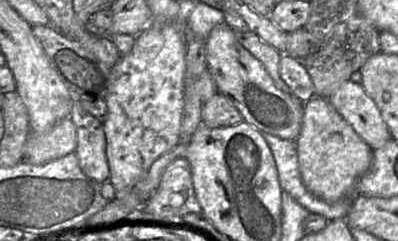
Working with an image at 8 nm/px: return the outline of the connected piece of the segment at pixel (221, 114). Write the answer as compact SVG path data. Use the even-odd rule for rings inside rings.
M221 93L215 94L202 108L202 124L208 128L233 126L244 121L238 109Z

